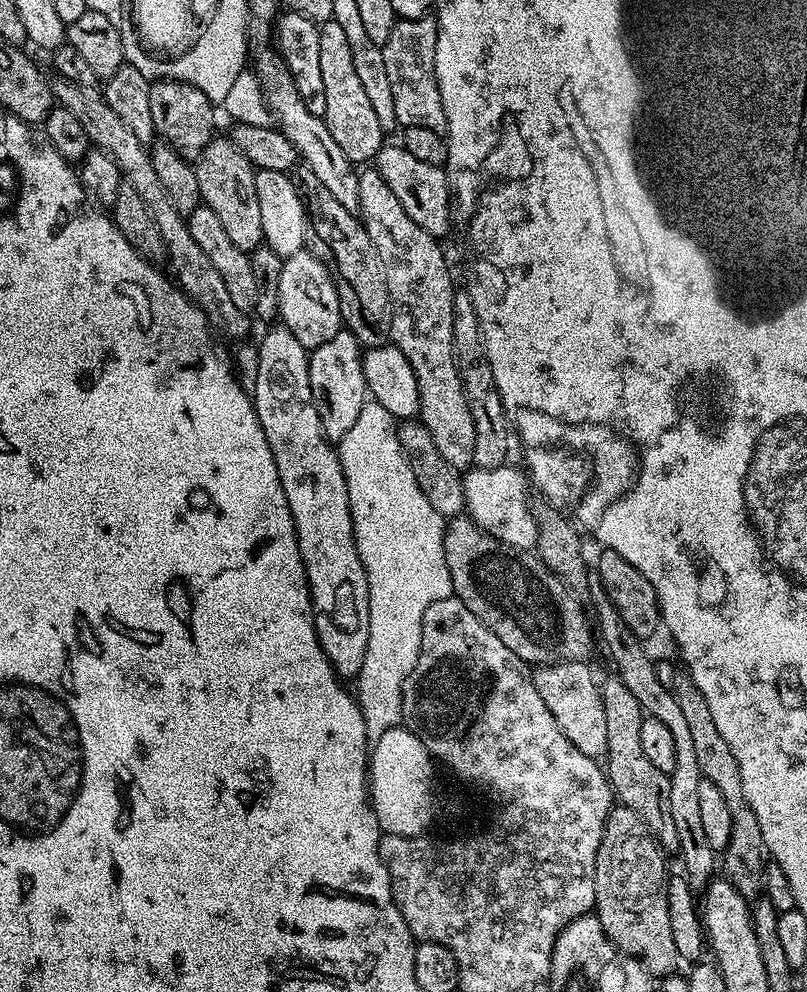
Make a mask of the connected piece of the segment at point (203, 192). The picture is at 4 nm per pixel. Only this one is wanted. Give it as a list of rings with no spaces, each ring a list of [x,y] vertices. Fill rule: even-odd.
[[[217,135],[202,150],[200,159],[195,161],[198,190],[203,207],[214,210],[218,222],[226,229],[230,242],[238,250],[251,253],[264,244],[262,214],[258,211],[258,190],[256,189],[257,169],[246,158],[242,150],[227,135]]]

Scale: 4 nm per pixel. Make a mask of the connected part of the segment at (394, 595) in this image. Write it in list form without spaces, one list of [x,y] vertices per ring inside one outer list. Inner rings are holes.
[[[369,399],[362,406],[362,414],[358,414],[354,426],[350,426],[350,430],[346,430],[344,437],[338,441],[338,455],[354,522],[354,538],[366,570],[370,594],[370,642],[366,646],[362,670],[354,680],[354,695],[366,722],[368,739],[372,742],[386,734],[386,730],[401,727],[404,683],[414,670],[414,662],[418,662],[422,646],[422,618],[434,602],[453,595],[450,570],[446,570],[444,557],[445,517],[440,516],[438,510],[430,506],[426,494],[422,494],[422,486],[418,486],[418,478],[414,478],[414,470],[400,445],[397,427],[396,417],[382,410],[376,400]]]

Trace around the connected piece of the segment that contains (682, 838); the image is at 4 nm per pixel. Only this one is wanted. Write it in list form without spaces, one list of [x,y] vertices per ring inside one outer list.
[[[598,582],[593,583],[592,600],[596,603],[596,618],[600,622],[598,634],[604,638],[604,644],[608,647],[608,656],[612,659],[615,675],[622,682],[634,698],[638,698],[641,708],[647,715],[658,718],[658,722],[666,722],[670,734],[674,738],[674,770],[669,775],[670,782],[670,814],[674,817],[674,826],[678,830],[678,855],[684,859],[683,875],[689,884],[693,886],[707,885],[713,879],[718,868],[717,853],[712,851],[710,842],[706,839],[702,818],[700,816],[700,800],[698,798],[698,786],[702,786],[705,780],[702,770],[698,770],[698,758],[694,751],[694,741],[690,735],[690,729],[686,718],[682,714],[682,706],[678,706],[675,691],[668,688],[660,681],[656,673],[656,664],[648,657],[648,652],[643,648],[641,637],[635,636],[626,622],[614,610],[610,598],[604,593],[604,587]]]

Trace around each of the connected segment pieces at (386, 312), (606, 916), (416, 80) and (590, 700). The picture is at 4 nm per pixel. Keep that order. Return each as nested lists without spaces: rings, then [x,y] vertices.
[[[307,168],[295,169],[294,179],[304,215],[308,217],[308,239],[310,251],[328,267],[328,273],[336,281],[340,299],[340,318],[343,327],[354,334],[354,338],[365,349],[377,348],[389,343],[392,331],[392,299],[388,293],[386,274],[382,258],[364,229],[363,223],[350,211],[322,181]]]
[[[623,806],[613,807],[604,827],[604,837],[596,859],[596,906],[594,915],[598,918],[600,929],[611,938],[621,953],[635,958],[655,976],[671,976],[677,971],[680,960],[678,946],[674,946],[674,934],[670,931],[670,906],[668,905],[669,873],[664,873],[664,856],[656,838],[634,814],[634,810]]]
[[[432,14],[413,20],[397,19],[394,30],[390,30],[390,38],[386,38],[382,46],[382,58],[386,61],[386,75],[390,77],[390,91],[394,93],[397,125],[404,128],[423,126],[425,130],[444,134],[448,131],[446,110],[442,110],[442,94],[434,70],[439,29]]]
[[[566,660],[562,664],[546,664],[534,672],[536,689],[546,702],[546,710],[554,714],[554,722],[582,750],[582,754],[593,758],[603,757],[606,753],[606,714],[600,701],[600,684],[592,677],[587,663]]]

